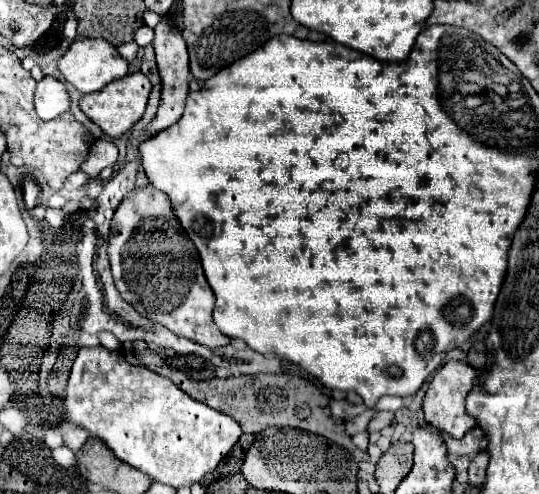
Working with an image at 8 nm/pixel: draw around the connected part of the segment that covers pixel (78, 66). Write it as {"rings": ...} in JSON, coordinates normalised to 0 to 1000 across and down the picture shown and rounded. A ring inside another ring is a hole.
{"rings":[[[145,77],[145,81],[137,81],[137,89],[126,97],[126,105],[111,117],[108,138],[119,150],[119,158],[134,174],[141,174],[152,190],[182,186],[197,170],[237,150],[237,126],[219,109],[215,93],[208,93],[204,85],[197,85],[189,77]]]}

